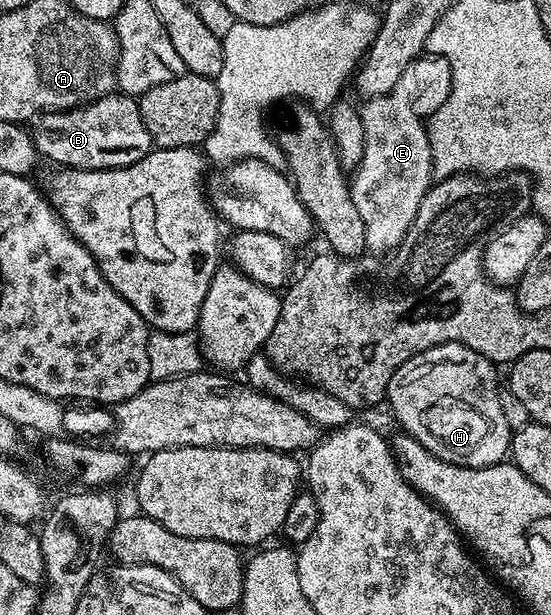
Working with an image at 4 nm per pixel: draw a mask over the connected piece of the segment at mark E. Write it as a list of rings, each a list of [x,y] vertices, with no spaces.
[[[427,53],[415,59],[390,93],[363,104],[360,116],[366,133],[362,161],[350,175],[352,200],[362,217],[366,248],[377,257],[396,250],[406,237],[418,205],[434,182],[432,150],[428,140],[428,119],[446,101],[452,88],[452,67],[440,55]]]

